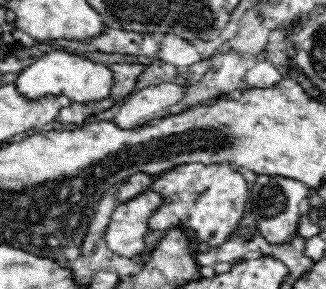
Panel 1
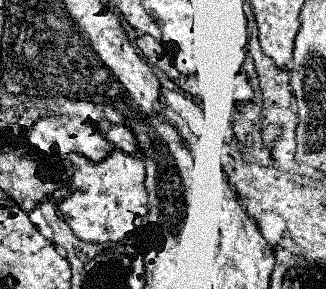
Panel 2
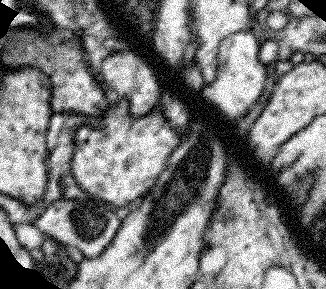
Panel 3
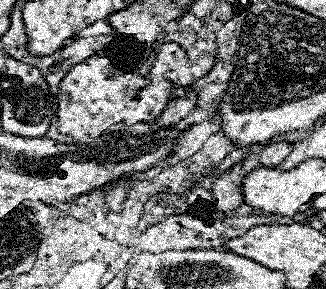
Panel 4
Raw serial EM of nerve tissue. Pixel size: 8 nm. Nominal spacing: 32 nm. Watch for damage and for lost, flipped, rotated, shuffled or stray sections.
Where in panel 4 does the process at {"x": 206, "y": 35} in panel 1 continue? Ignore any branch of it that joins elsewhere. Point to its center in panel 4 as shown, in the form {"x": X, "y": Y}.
{"x": 208, "y": 287}

